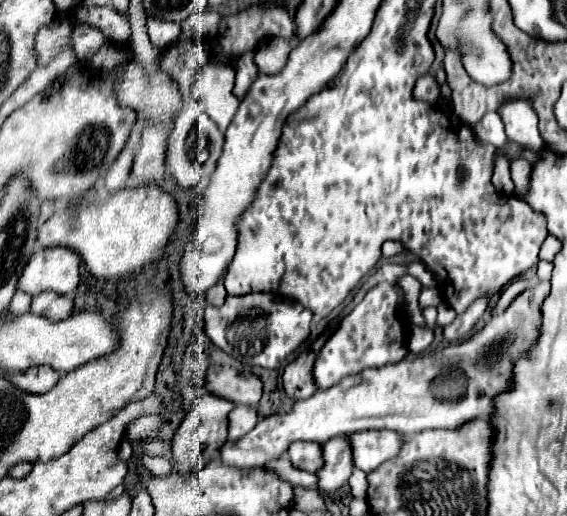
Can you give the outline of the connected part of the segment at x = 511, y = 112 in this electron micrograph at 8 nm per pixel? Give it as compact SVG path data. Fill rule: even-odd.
M521 100L507 102L505 106L501 106L499 114L503 118L507 138L511 142L517 142L523 148L529 148L537 154L551 150L539 134L538 118L532 106L529 106L529 102L521 102Z

